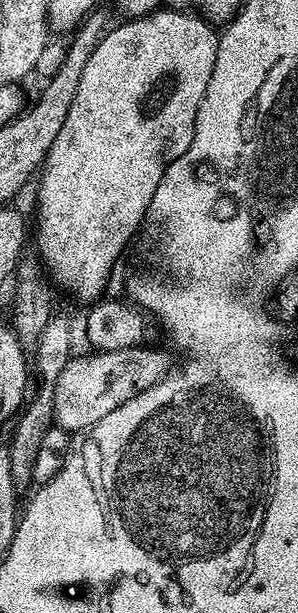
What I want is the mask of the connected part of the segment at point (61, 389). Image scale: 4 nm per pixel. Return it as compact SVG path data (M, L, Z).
M140 346L108 352L92 351L92 356L76 355L61 370L53 395L54 423L66 432L86 433L95 427L105 414L111 414L129 398L149 390L166 380L172 371L171 356L155 346Z

